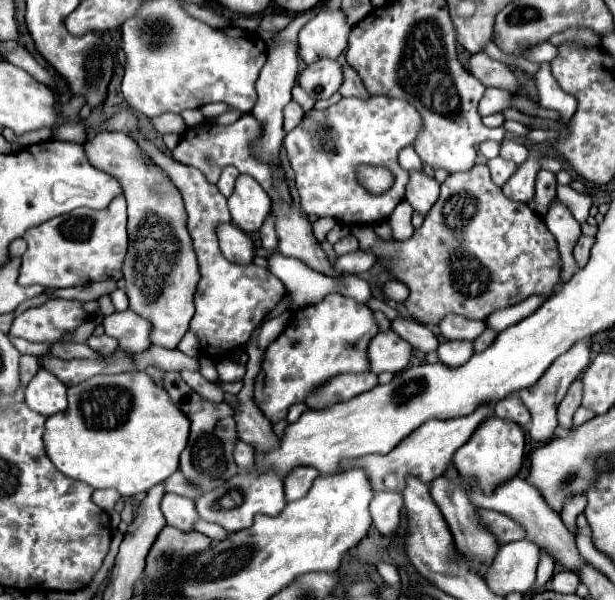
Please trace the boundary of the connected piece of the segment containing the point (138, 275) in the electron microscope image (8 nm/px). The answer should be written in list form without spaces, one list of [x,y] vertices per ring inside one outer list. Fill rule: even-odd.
[[[102,131],[84,141],[84,153],[90,163],[114,175],[128,203],[128,255],[124,257],[124,281],[130,309],[150,319],[152,335],[150,343],[164,349],[176,349],[188,323],[194,317],[194,291],[200,281],[198,261],[192,249],[192,239],[186,229],[186,211],[180,191],[172,185],[168,175],[152,167],[140,153],[138,143],[126,133]]]

